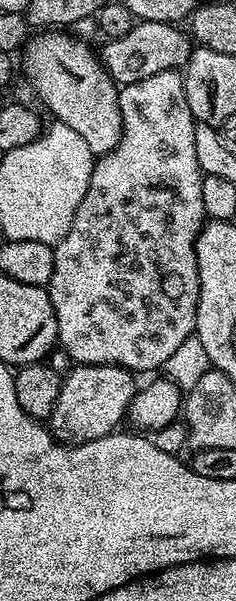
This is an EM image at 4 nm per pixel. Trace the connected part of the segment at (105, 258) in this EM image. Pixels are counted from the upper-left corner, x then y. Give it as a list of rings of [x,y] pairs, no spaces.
[[[169,69],[139,82],[122,85],[119,88],[119,105],[123,123],[121,138],[113,151],[96,159],[93,174],[89,178],[89,190],[85,190],[85,198],[81,198],[77,214],[73,214],[73,226],[69,226],[69,234],[65,234],[65,238],[61,238],[61,242],[54,245],[53,274],[45,287],[53,302],[53,314],[57,314],[58,347],[68,352],[72,362],[112,364],[127,368],[133,374],[140,374],[139,372],[151,372],[154,368],[162,369],[169,362],[169,358],[180,349],[181,344],[195,335],[199,305],[199,271],[195,243],[205,223],[201,202],[201,182],[204,175],[197,166],[197,154],[193,151],[193,130],[197,122],[189,110],[189,102],[185,102],[182,71]]]

